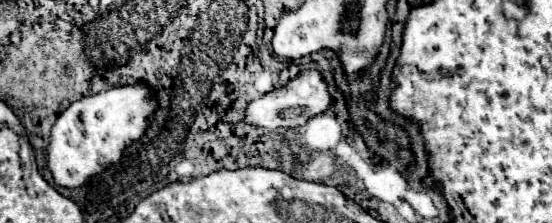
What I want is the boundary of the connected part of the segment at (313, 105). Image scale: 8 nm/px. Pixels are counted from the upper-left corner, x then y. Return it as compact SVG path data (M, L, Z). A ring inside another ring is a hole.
M304 70L296 78L292 78L284 88L272 90L268 94L264 94L262 98L252 100L246 106L242 122L248 124L248 126L260 126L260 128L268 128L268 130L282 128L282 126L296 128L296 126L306 124L306 120L310 116L316 116L316 114L320 114L320 112L324 112L328 108L330 108L330 94L328 94L326 82L322 80L320 72Z

